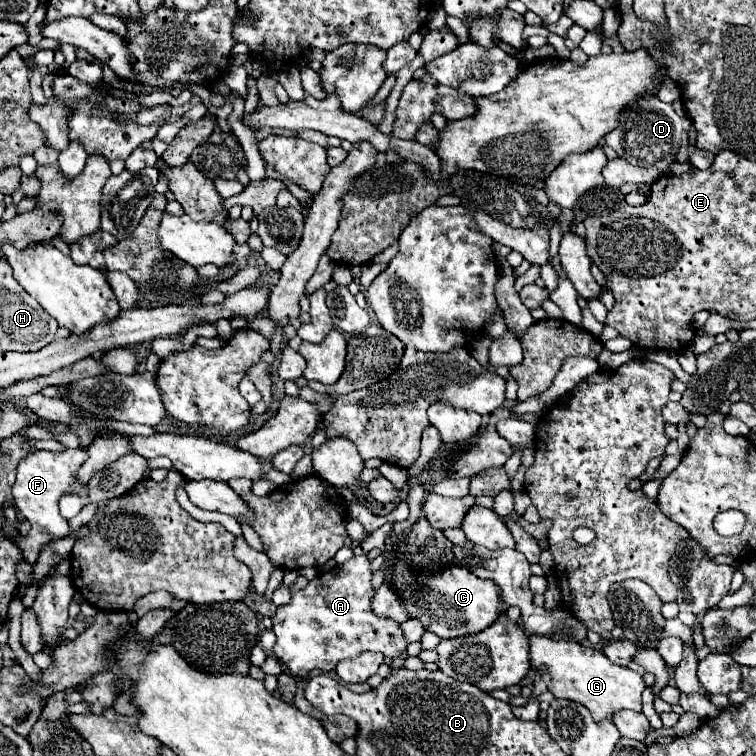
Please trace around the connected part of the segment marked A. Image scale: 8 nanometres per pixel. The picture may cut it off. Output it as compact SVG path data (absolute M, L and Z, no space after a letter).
M354 556L344 564L318 574L304 590L294 592L290 604L280 606L272 616L276 658L288 666L292 676L306 678L314 668L330 672L340 660L354 658L368 650L380 652L386 658L400 656L406 652L400 624L372 614L372 594L372 572L366 556Z

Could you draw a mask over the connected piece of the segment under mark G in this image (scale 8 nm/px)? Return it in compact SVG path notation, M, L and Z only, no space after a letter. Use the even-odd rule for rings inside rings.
M530 636L530 668L544 668L552 678L548 690L556 698L580 702L598 722L604 718L612 718L612 712L620 708L642 710L642 692L646 688L642 676L628 666L610 662L598 648L590 648L574 640L554 642L548 636Z

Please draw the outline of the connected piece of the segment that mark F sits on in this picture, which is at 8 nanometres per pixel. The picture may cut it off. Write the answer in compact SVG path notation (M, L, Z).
M74 448L74 450L62 450L62 452L48 452L48 450L36 450L26 454L16 470L16 482L12 486L12 498L16 510L30 522L30 532L26 536L18 536L14 544L20 548L24 558L34 564L40 546L54 540L64 538L68 534L68 522L58 512L58 498L64 496L64 492L74 484L74 474L78 466L84 464L88 458L86 450Z

